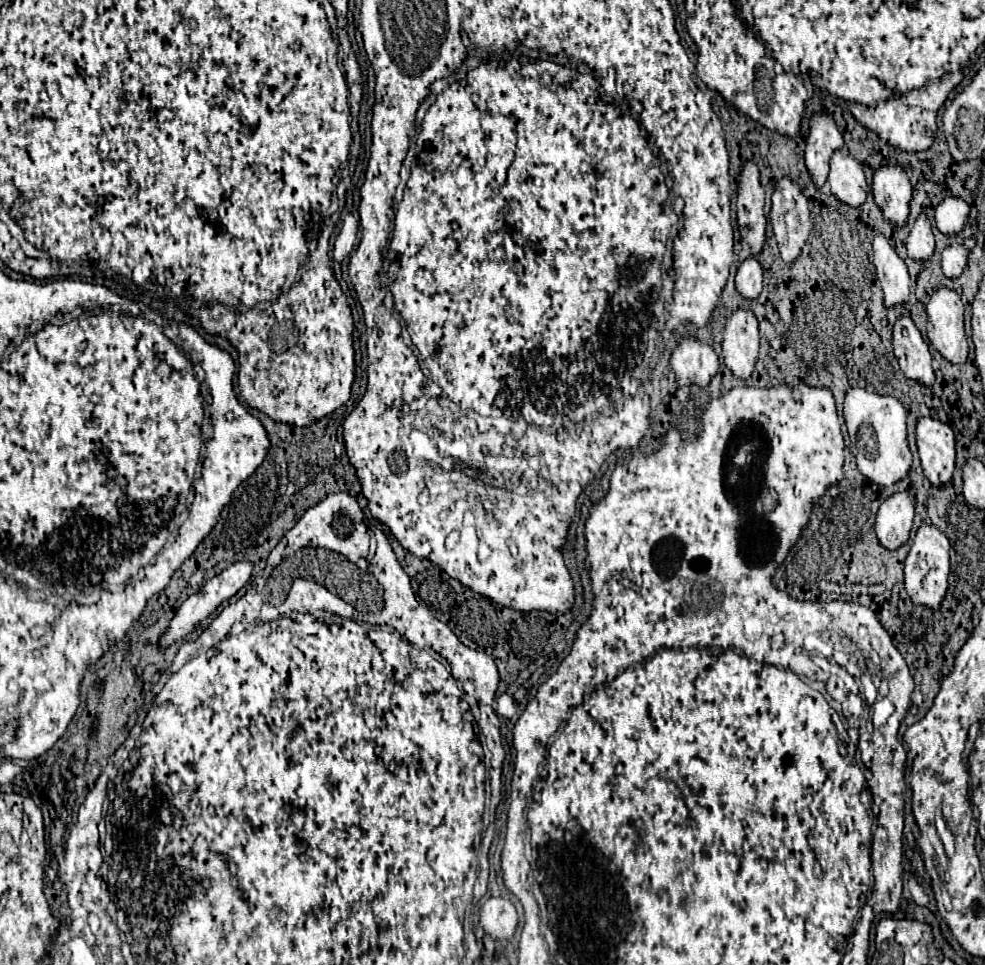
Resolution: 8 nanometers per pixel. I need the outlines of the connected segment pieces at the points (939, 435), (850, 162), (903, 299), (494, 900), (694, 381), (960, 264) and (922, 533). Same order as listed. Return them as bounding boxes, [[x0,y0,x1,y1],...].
[[917,417,955,485],[827,149,867,207],[873,235,911,307],[481,897,517,941],[671,339,719,389],[941,243,969,279],[905,525,949,611]]

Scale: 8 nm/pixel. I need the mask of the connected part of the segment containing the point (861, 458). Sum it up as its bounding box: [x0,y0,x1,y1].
[843,389,911,487]

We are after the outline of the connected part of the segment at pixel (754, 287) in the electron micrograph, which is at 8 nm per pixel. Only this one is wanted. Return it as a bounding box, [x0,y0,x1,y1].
[735,257,763,299]

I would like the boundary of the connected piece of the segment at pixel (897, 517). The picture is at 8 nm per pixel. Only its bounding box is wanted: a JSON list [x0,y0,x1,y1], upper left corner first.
[875,491,915,551]

